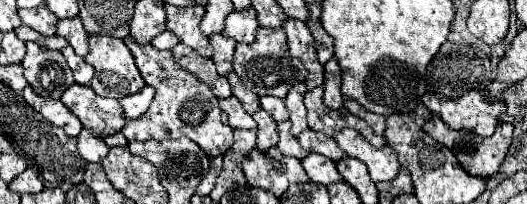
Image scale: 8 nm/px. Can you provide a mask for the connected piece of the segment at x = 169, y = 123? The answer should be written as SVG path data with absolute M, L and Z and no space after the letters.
M130 36L124 38L132 56L136 58L136 66L146 80L146 84L156 88L156 96L150 108L134 120L126 120L122 134L128 140L166 140L166 138L180 138L188 136L194 140L210 158L226 154L234 142L234 130L230 128L224 110L218 106L218 98L212 94L210 86L182 70L170 50L154 50L150 44L140 46Z

